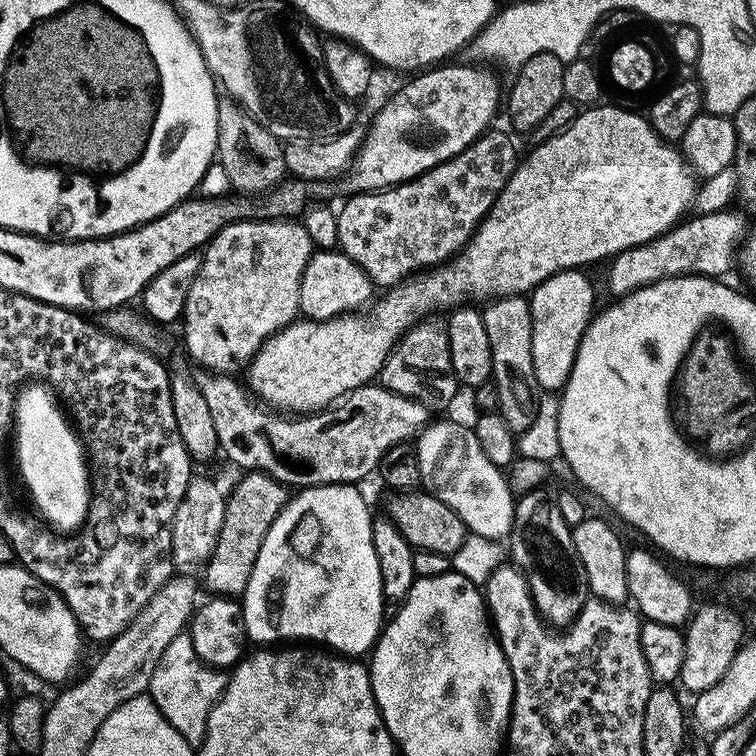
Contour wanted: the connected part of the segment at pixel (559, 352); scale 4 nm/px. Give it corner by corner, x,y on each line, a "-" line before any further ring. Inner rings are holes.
581,269
560,271
544,279
529,295
531,310
531,354
537,387
545,393
561,391
569,374
575,371
584,332
591,324
596,310
594,288

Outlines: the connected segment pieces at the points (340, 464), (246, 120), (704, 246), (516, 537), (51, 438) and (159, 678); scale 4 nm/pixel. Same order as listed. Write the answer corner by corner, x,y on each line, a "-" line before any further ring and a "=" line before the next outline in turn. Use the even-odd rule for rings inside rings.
200,370
195,373
194,379
198,390
202,394
202,398
206,398
206,406
210,406
210,415
214,422
214,434
218,434
218,448
221,453
228,455
228,460
238,467
244,468
248,472
266,472
269,476
279,480
285,486
315,486
318,484
356,484
360,482
363,476
368,476
371,472
375,473
380,466
380,460
396,445
403,445
405,442
415,441
425,427
430,423
430,410
422,402
406,398
402,394
394,394
390,389
381,386
379,383
373,382
364,384
360,388
356,388
353,392
347,392
345,396
341,396
331,406
311,414
277,414
267,404
261,402
243,383
240,384
228,374
213,374
207,370
=
220,98
217,99
216,105
218,106
218,142
216,143
216,154
215,159
222,166
222,170
226,170
226,178
228,179
229,185
237,193
243,194
248,198
260,198
265,194
272,191
273,188
277,188
279,184
284,183
286,179
286,162
284,161
284,144
274,134
270,134
270,130
266,126
262,126
260,121
254,119
241,104
237,104
235,100
231,98
=
725,210
705,216
693,215
693,220
685,219
666,234
611,257
607,265
608,288
613,292
613,297
629,296
634,290
666,278
679,276
724,278
737,263
740,245
744,243
744,237
750,227
743,211
732,211
=
540,490
525,491
515,501
515,516
510,533
510,560
527,578
532,600
545,621
571,622
590,599
587,576
574,546
573,529
560,513
559,503
555,499
547,500
542,493
=
29,383
15,397
14,448
15,444
16,468
37,510
49,521
46,522
60,534
72,534
82,529
89,519
90,501
94,496
90,487
90,468
75,427
47,383
=
183,631
170,642
170,646
162,654
151,676
148,694
162,710
166,720
174,726
174,730
178,730
186,738
188,745
198,748
205,738
209,712
220,699
226,684
227,675
201,661
194,654
194,642
188,637
187,631

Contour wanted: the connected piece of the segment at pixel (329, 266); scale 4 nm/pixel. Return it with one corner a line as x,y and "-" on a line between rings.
339,250
313,251
302,274
300,316
310,320
329,320
335,316
356,314
363,309
360,307
364,303
367,305
373,299
372,292
374,285
371,278
346,253

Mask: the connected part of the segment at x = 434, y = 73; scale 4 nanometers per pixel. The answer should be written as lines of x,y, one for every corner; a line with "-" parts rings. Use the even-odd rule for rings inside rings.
444,62
439,66
433,66
427,70
420,70
415,73
384,105
380,108
380,113
372,120
372,126
368,126
364,143
360,145
360,149
356,151
356,157
352,159
352,167
348,169
343,177
342,183
349,189
349,193
357,192
381,192
384,188
392,188
395,184
404,184
407,180
418,178
424,172
429,172
434,166
438,166
442,162
446,162
450,158
454,158
458,154
462,154
462,150
466,150
466,146
470,146
484,132
489,131
492,119
496,116
496,111
502,108
502,88
500,92
500,80
491,72
493,69
488,66
477,66
475,63
468,64
452,64
456,62

